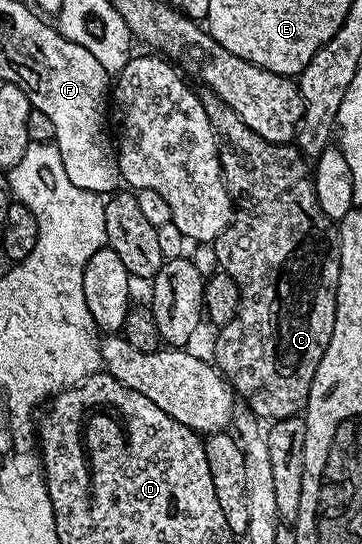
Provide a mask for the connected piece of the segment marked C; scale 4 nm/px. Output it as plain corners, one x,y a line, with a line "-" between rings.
200,89
198,96
209,116
209,124
219,140
219,163
223,169
223,179
233,203
233,213
227,231
221,237
216,238
213,243
216,250
216,260
218,269
226,271
236,281
240,292
240,302
236,315
233,316
233,320
224,324
218,331
219,339
215,342
213,362
219,373
233,387
234,393
242,401
244,398
251,405
249,408
254,417
260,420
290,418
298,415
301,407
306,403
307,393
313,384
313,372
317,372
317,364
321,364
321,356
325,356
325,348
329,348
329,336
333,336
333,320
337,312
337,272
341,272
339,232
336,223
327,218
321,210
321,204
317,204
312,167
309,165
308,159
294,145
270,142
261,136
257,136
257,132
253,132
253,128
249,128
249,124
245,124
245,120
241,120
241,116
237,116
237,112
233,112
233,108
229,108
229,104
225,104
225,100
218,98
212,90

